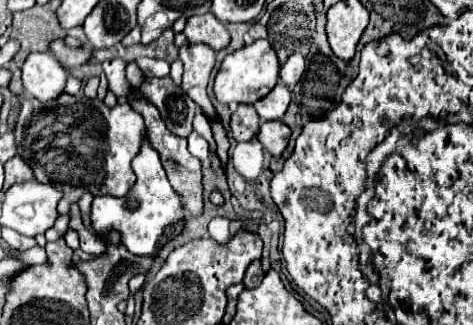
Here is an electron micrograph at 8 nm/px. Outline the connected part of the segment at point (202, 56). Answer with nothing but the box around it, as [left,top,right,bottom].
[179,44,219,120]

